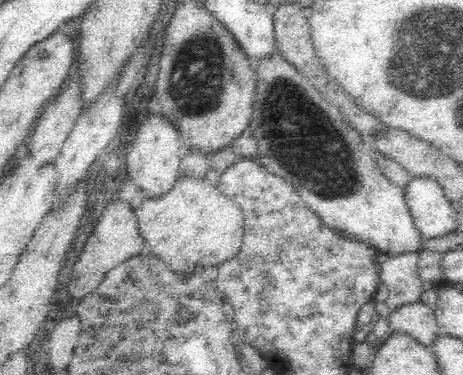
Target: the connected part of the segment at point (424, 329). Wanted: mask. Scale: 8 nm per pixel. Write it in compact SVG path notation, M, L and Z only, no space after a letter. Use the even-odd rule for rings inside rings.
M420 300L395 310L390 315L389 325L391 332L406 332L430 348L444 335L435 310Z

